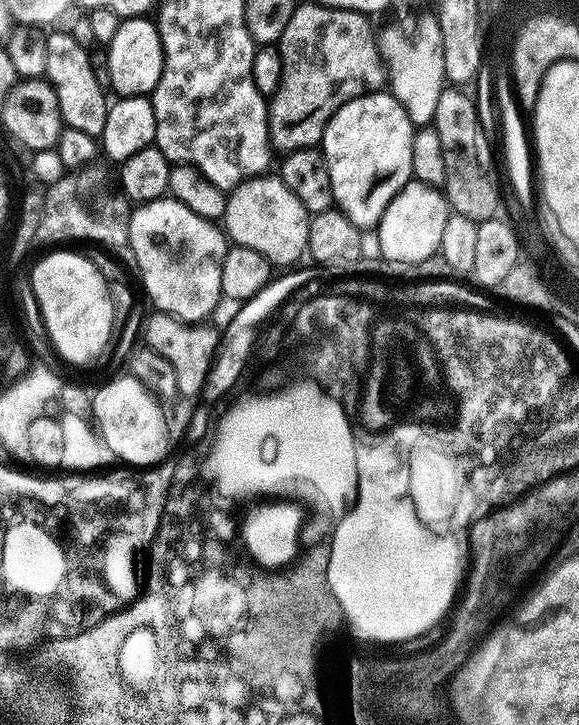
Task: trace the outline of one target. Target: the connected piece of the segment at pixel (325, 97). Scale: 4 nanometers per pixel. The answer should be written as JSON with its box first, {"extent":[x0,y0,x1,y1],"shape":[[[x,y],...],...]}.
{"extent":[268,2,386,154],"shape":[[[322,2],[316,4],[297,3],[296,9],[290,14],[290,22],[286,22],[286,30],[282,30],[282,38],[278,41],[278,51],[280,53],[280,62],[282,66],[281,78],[276,89],[272,91],[268,103],[268,143],[277,153],[287,154],[294,150],[303,148],[317,147],[323,141],[324,127],[330,122],[332,115],[341,108],[346,102],[350,102],[356,96],[363,96],[369,90],[376,90],[385,83],[386,69],[381,61],[378,51],[377,41],[372,41],[372,36],[368,33],[368,24],[363,15],[358,12],[345,12],[342,8],[327,8]]]}

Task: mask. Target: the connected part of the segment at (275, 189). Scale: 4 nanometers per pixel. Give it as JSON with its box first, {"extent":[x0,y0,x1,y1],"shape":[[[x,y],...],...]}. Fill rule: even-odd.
{"extent":[222,174,310,266],"shape":[[[259,174],[241,180],[227,193],[222,228],[233,245],[258,250],[269,264],[296,266],[307,251],[309,219],[310,213],[286,190],[286,182],[282,182],[279,175]]]}

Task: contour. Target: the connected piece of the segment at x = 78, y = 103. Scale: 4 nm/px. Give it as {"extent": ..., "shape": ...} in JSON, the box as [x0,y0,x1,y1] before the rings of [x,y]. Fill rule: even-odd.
{"extent":[44,30,110,137],"shape":[[[57,30],[57,32],[49,31],[47,33],[48,41],[46,42],[46,70],[44,71],[44,76],[46,77],[49,84],[52,85],[52,89],[54,90],[54,94],[58,98],[58,106],[60,107],[60,119],[63,121],[67,127],[73,128],[74,130],[82,130],[82,134],[90,134],[94,137],[99,137],[102,134],[102,130],[106,126],[106,114],[108,113],[108,106],[110,103],[109,97],[104,97],[104,88],[105,85],[102,83],[100,85],[100,80],[96,77],[96,68],[92,65],[92,60],[88,57],[89,49],[82,45],[79,45],[78,42],[71,37],[71,34],[64,32],[63,30]]]}

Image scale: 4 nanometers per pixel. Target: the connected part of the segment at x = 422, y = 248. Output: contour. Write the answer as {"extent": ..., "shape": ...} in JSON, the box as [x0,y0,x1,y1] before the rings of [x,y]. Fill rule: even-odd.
{"extent":[374,178,450,263],"shape":[[[415,178],[386,206],[374,235],[380,243],[379,255],[397,262],[420,263],[431,260],[441,251],[443,230],[446,228],[450,209],[448,200],[439,187],[423,184]]]}

